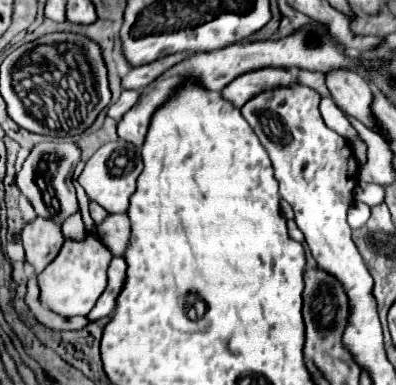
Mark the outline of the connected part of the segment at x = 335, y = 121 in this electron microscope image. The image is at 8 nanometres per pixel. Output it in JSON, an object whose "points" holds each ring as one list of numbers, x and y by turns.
{"points":[[328,96,328,98,322,98,318,108,320,108,320,114,322,114,324,124,326,124,330,130,338,132,338,134,340,134,342,138,346,138,346,140,354,140,354,138,358,138,356,130,350,126,350,122,344,118,342,110,334,104,334,100,332,100,330,96]]}

